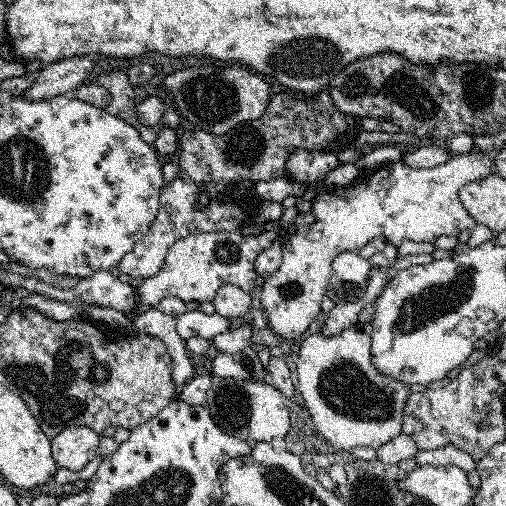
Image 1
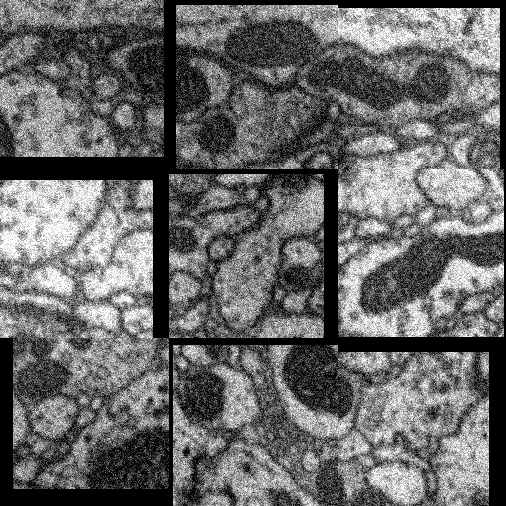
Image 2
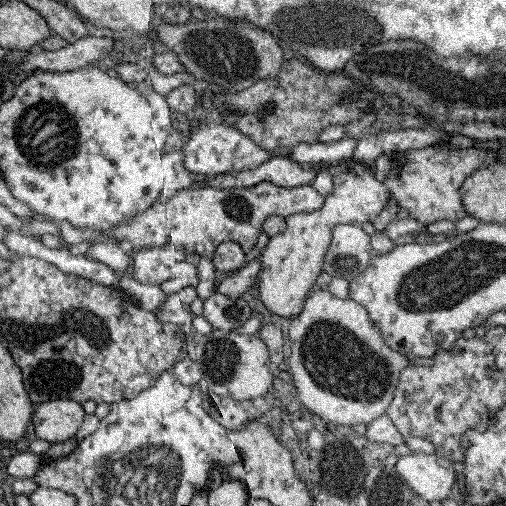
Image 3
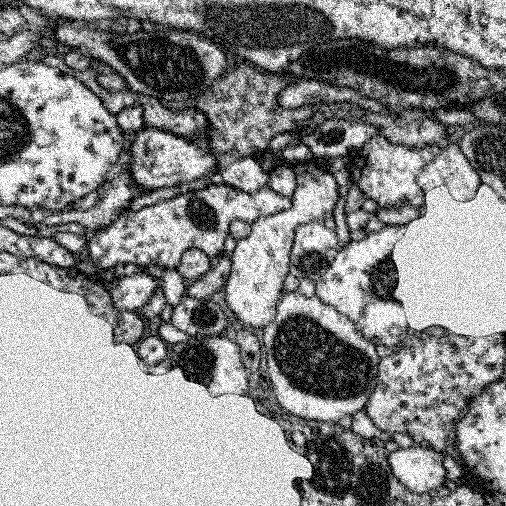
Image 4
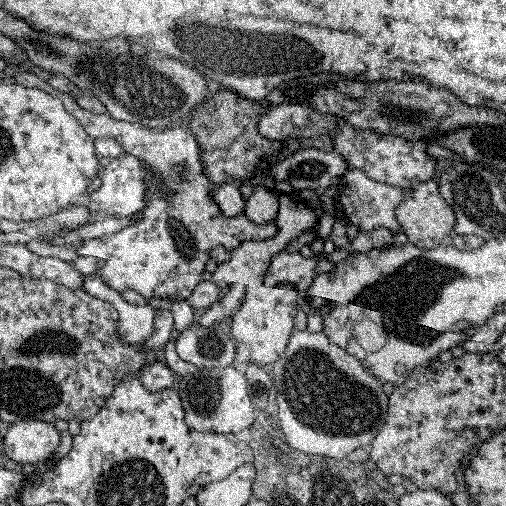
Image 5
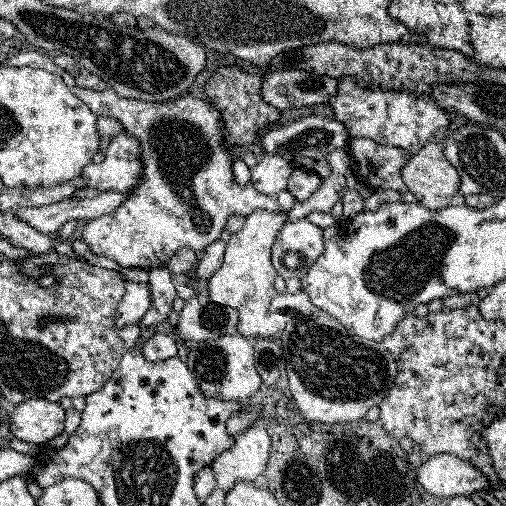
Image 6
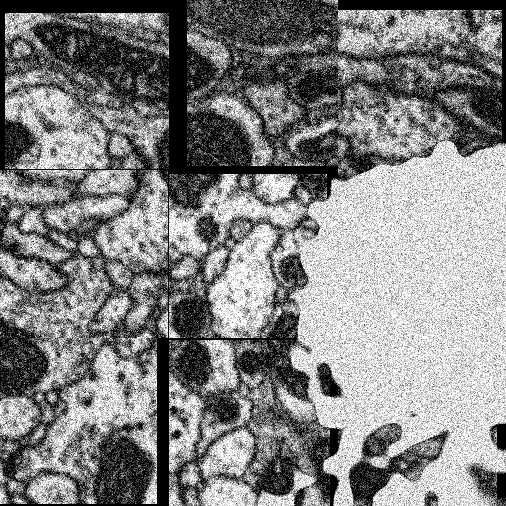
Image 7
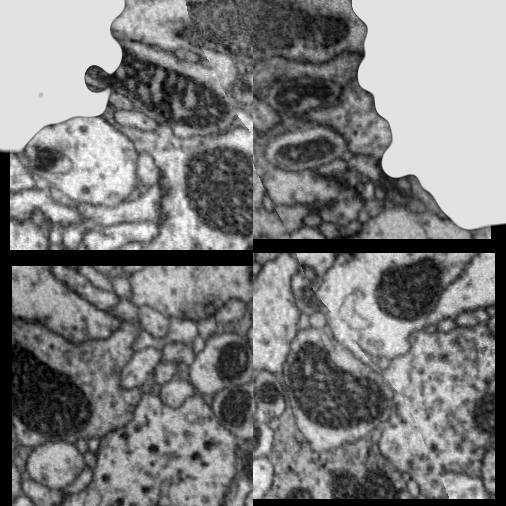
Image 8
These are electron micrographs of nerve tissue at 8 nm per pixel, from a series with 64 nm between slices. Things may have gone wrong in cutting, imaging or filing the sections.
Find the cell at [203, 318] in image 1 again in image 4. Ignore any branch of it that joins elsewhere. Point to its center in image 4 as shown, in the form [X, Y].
[134, 293]

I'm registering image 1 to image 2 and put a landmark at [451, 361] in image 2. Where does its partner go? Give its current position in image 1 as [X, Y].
[503, 368]

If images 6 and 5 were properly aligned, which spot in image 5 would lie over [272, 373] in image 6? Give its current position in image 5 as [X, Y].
[266, 404]

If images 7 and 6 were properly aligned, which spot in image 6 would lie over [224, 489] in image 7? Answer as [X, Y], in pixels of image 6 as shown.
[244, 489]

